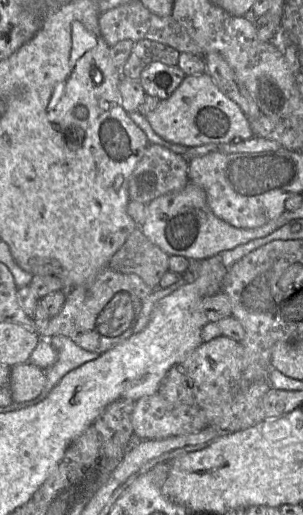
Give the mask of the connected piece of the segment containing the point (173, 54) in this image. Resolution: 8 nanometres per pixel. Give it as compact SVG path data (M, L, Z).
M139 40L134 43L130 56L120 73L122 78L138 80L142 70L152 62L168 66L177 65L180 52L168 45L151 40Z

